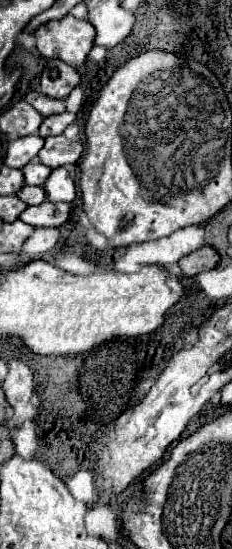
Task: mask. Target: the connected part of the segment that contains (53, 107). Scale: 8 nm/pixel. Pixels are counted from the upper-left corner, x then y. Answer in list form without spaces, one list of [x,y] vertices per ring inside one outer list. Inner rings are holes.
[[[30,91],[24,95],[24,101],[30,103],[40,115],[48,117],[48,115],[56,115],[64,111],[64,101],[62,99],[50,99],[38,91]]]

